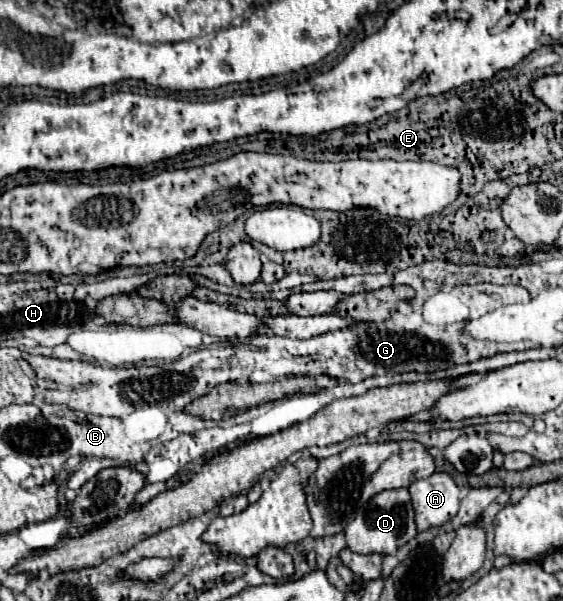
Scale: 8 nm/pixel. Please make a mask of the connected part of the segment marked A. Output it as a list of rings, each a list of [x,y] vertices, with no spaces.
[[[435,472],[429,478],[415,480],[409,486],[417,530],[441,526],[459,510],[459,486],[445,472]]]

